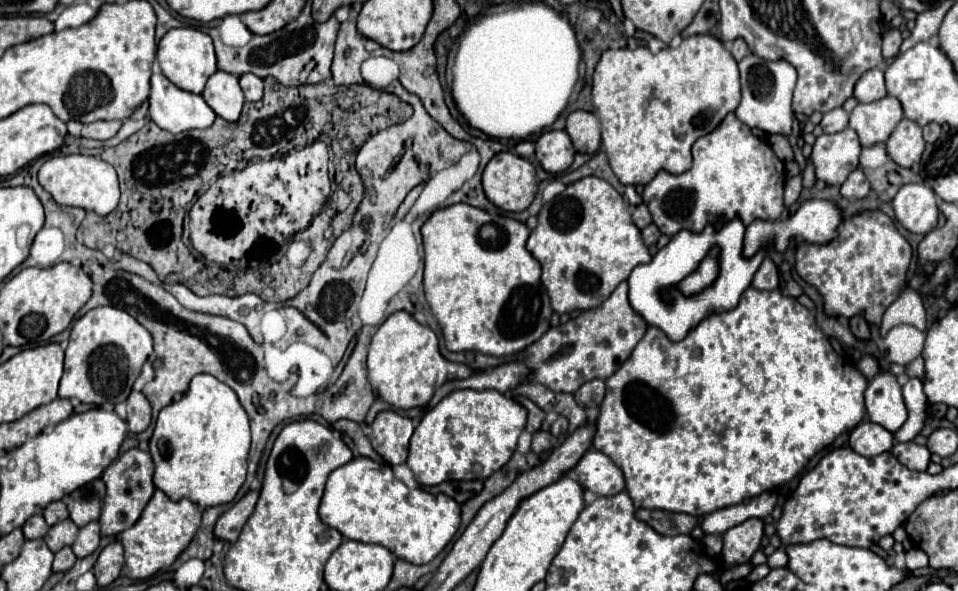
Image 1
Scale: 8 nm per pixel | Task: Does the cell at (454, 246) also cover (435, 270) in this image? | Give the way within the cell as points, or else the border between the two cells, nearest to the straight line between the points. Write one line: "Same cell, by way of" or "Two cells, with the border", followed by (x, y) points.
Same cell, by way of (445, 257)

